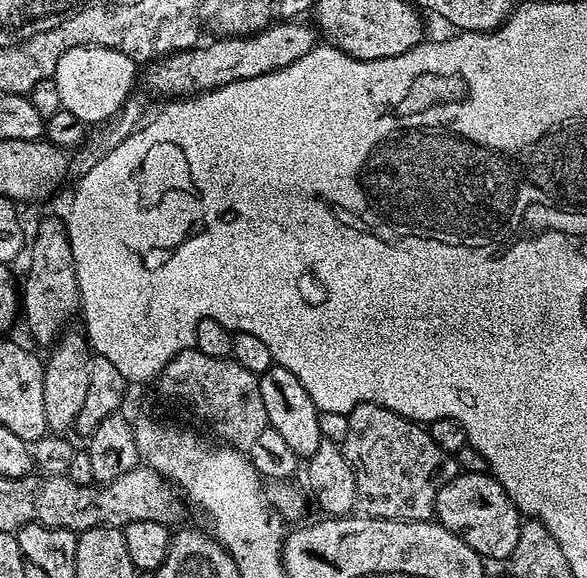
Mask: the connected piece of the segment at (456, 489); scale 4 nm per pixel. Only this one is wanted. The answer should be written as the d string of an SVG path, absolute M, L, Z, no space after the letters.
M459 472L455 477L446 479L435 497L434 517L439 525L456 534L461 540L465 540L465 544L469 544L469 548L476 550L485 560L510 559L513 548L517 548L517 536L521 525L519 509L512 504L505 488L501 488L501 484L490 473L465 474Z

